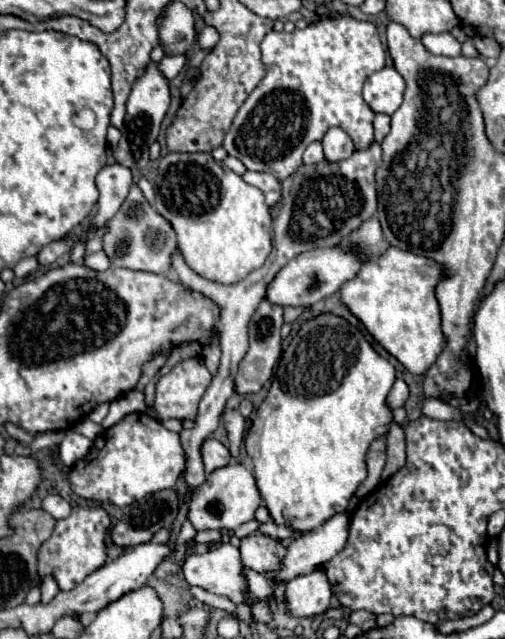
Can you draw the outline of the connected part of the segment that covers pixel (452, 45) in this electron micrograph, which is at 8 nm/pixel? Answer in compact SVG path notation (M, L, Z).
M426 34L422 36L422 43L432 54L442 54L442 56L460 56L460 42L448 34Z

